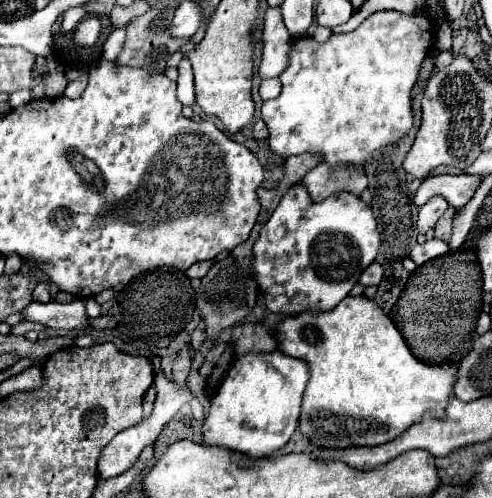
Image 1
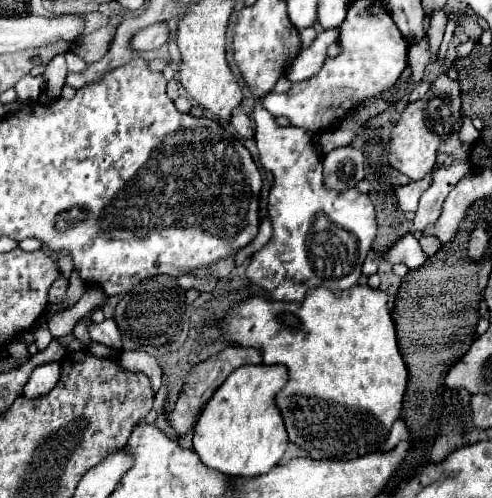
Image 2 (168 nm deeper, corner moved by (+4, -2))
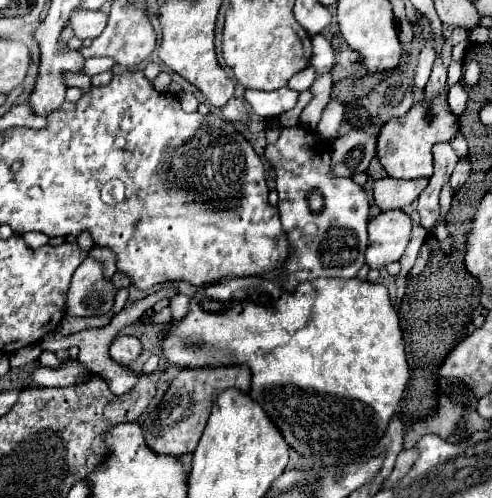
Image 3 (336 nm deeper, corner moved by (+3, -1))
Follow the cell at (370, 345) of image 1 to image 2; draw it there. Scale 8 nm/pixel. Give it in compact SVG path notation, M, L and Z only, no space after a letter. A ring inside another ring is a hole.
M353 285L351 289L343 289L343 291L333 291L333 289L325 289L325 287L319 287L319 289L311 289L307 291L307 297L301 301L301 303L291 303L291 301L271 301L271 299L265 299L265 297L249 297L245 301L241 301L239 305L231 307L217 323L213 323L211 327L205 327L203 333L201 333L201 339L207 341L207 343L213 343L213 341L227 341L231 345L241 345L241 347L253 347L261 353L263 357L263 363L265 365L285 365L287 367L287 373L289 373L289 379L287 379L287 385L275 395L275 405L277 409L281 411L283 415L283 421L285 421L285 427L287 427L287 435L289 435L289 441L299 445L303 451L307 451L307 455L311 459L331 459L331 461L339 461L339 459L355 459L355 457L361 457L361 455L367 455L367 453L375 453L383 447L383 443L387 441L387 435L393 427L393 423L399 419L401 415L401 401L403 401L403 393L405 393L405 383L407 383L407 369L403 365L403 357L399 353L399 347L397 347L397 335L395 335L395 323L391 319L391 313L389 313L389 307L387 307L387 293L381 291L381 289L371 289L369 285Z

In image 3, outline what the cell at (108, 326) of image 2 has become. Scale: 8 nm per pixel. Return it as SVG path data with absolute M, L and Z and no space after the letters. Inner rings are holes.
M116 336L110 344L110 356L114 362L118 364L124 364L128 366L130 362L136 360L136 356L140 354L142 346L140 346L140 340L134 338L134 336Z

